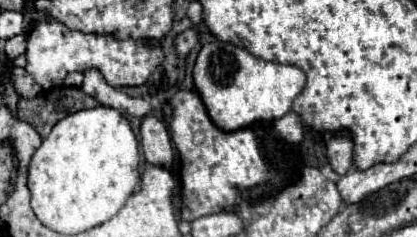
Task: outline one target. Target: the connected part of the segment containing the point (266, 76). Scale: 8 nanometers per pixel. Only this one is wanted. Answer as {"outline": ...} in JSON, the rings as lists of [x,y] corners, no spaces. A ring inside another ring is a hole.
{"outline":[[[215,40],[201,48],[193,68],[193,80],[211,120],[221,130],[233,132],[253,122],[269,122],[285,116],[305,88],[307,76],[297,66],[267,62],[231,42]]]}

